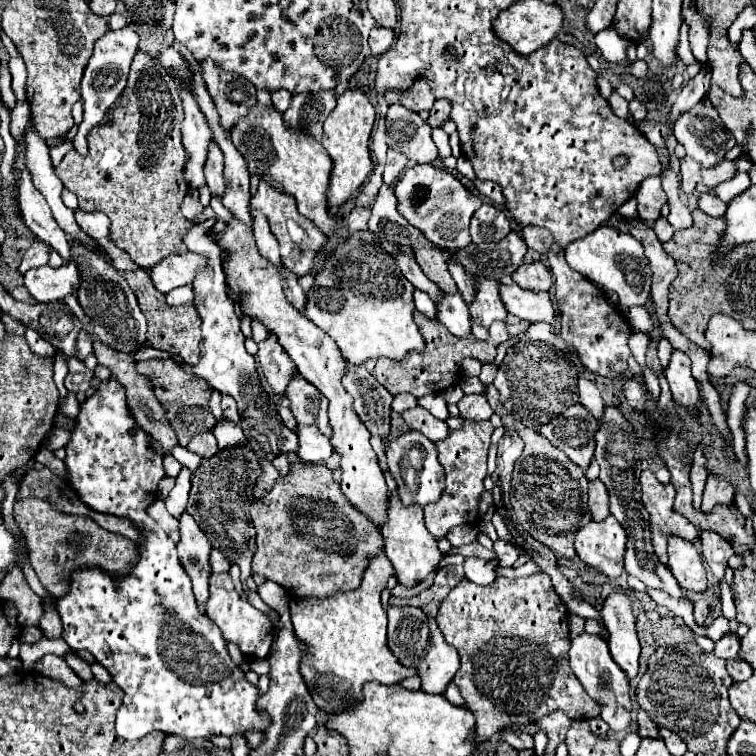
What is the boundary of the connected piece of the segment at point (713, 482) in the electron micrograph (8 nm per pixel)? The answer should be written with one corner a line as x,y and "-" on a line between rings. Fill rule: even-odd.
709,476
704,488
701,511
708,513
715,505
731,504
734,500
734,486
718,476

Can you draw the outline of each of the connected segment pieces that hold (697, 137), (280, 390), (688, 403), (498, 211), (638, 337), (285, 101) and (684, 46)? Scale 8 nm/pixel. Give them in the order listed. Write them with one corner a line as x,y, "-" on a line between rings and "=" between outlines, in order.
696,104
674,124
676,140
686,148
686,154
704,168
724,162
726,152
736,146
734,134
728,132
714,112
714,108
=
270,332
264,342
258,344
258,364
266,376
266,382
274,390
274,394
284,396
286,386
298,374
296,366
292,364
286,350
278,344
278,338
=
672,350
670,362
668,362
664,374
670,384
672,398
678,404
682,404
694,412
700,404
700,388
690,372
690,358
680,350
=
482,204
470,220
470,234
474,244
498,242
510,232
510,222
502,208
494,204
=
632,332
628,344
630,344
630,350
632,350
634,358
638,360
638,364
642,368
646,368
644,356
646,356
646,350
648,350
648,344
650,344
650,336
648,334
642,334
642,332
=
276,90
272,94
272,102
278,112
286,112
286,108
290,106
290,100
292,100
292,94
288,90
=
684,24
684,26
682,26
682,30
680,30
678,58
684,62
684,66
690,66
690,64
700,64
698,60
694,60
694,54
690,52
690,46
688,46
688,28
686,28
686,24

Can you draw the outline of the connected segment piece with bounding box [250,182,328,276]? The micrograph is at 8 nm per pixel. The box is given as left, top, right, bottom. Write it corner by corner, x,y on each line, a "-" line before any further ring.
260,182
258,192
252,196
250,200
254,210
260,210
272,228
272,234
276,236
278,244
280,244
280,256
282,256
282,264
284,268
288,268
290,272
294,272
296,276
306,276
312,274
314,270
314,262
318,258
318,252
326,246
328,238
312,224
312,220
308,220
306,216
302,216
296,208
296,200
290,194
284,194
280,190
270,188
266,182

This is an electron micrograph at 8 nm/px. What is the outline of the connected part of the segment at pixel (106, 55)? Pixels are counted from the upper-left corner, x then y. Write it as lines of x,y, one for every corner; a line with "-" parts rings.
122,28
122,30
110,30
106,32
102,38
96,40
94,44
94,54
84,70
84,78
82,78
82,102
84,102
84,120
80,122
78,134
74,136
74,148
78,152
86,152
86,134
90,132
90,128
94,128
96,124
100,124
100,120
104,118
106,110
116,102
116,98
124,92
126,88
126,78
128,78
128,70
132,64
132,58
136,54
139,40
138,34
132,28

